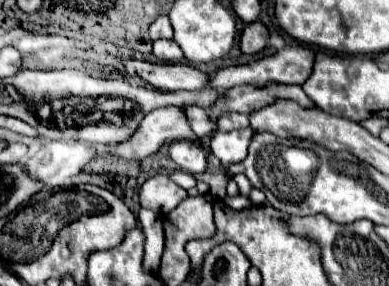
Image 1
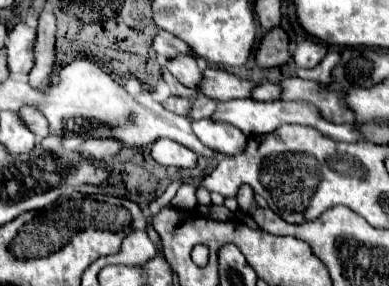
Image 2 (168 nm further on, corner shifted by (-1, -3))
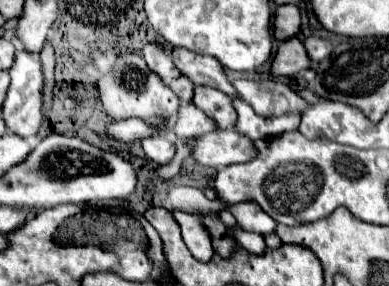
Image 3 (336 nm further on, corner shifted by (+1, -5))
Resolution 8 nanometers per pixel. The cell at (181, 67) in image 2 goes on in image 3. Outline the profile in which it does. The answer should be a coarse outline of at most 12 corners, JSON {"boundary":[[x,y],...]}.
{"boundary":[[195,86],[193,104],[229,128],[237,120],[231,96]]}

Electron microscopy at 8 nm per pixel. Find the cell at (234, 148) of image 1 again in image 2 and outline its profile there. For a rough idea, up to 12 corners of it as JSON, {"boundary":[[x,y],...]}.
{"boundary":[[203,118],[193,132],[223,156],[241,154],[247,136],[227,122]]}

